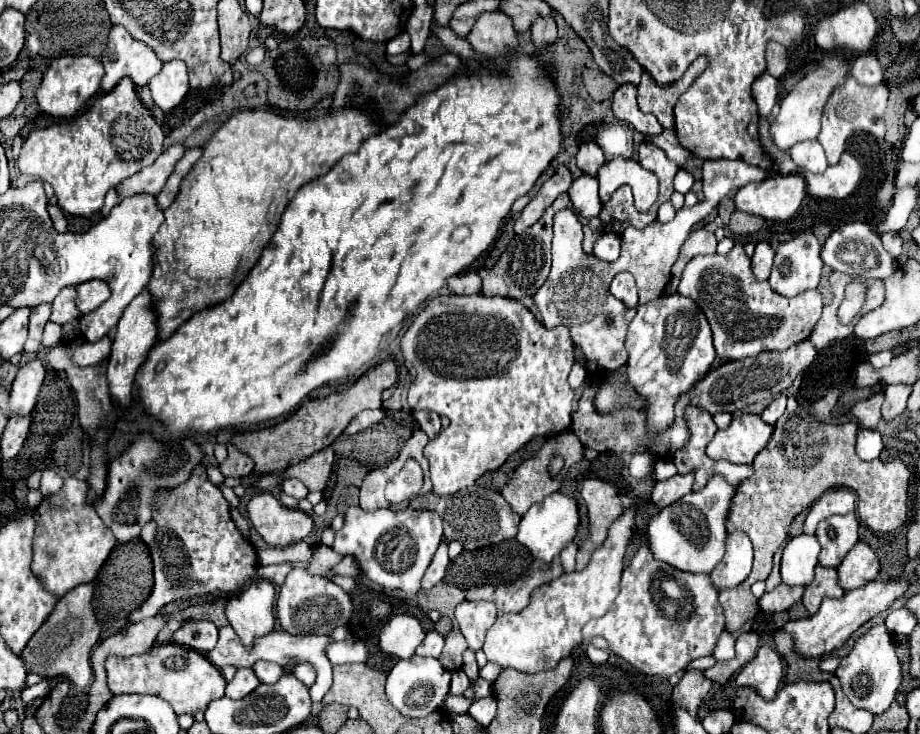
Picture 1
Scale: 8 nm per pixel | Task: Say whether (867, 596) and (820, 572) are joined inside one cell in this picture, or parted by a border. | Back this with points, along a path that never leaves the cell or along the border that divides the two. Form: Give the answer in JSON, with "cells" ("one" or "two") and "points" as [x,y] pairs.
{"cells":"two","points":[[810,616],[814,616],[819,611],[822,601],[825,598],[841,599],[845,595],[845,592]]}

